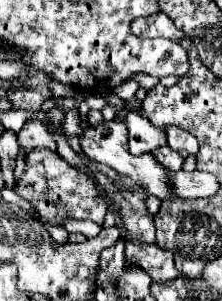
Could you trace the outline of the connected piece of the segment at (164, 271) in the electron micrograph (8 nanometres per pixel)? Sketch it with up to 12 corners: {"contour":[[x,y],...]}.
{"contour":[[127,243],[125,259],[153,281],[181,275],[173,253],[155,243]]}

